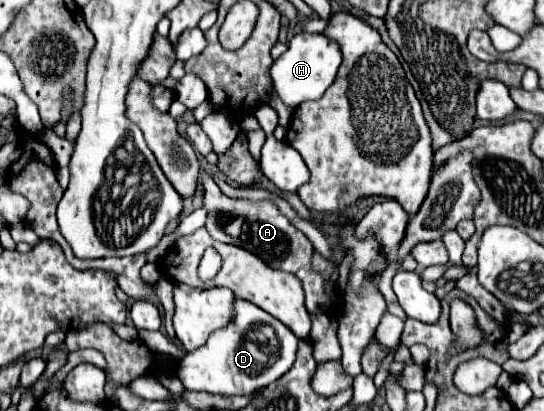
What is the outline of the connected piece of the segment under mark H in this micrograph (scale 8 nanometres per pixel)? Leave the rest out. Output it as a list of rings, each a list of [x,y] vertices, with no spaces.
[[[299,33],[289,41],[289,49],[279,59],[273,61],[269,75],[277,97],[289,109],[295,109],[305,101],[319,99],[319,95],[323,95],[327,87],[335,81],[339,65],[341,65],[341,51],[331,39],[325,39],[323,35]]]

